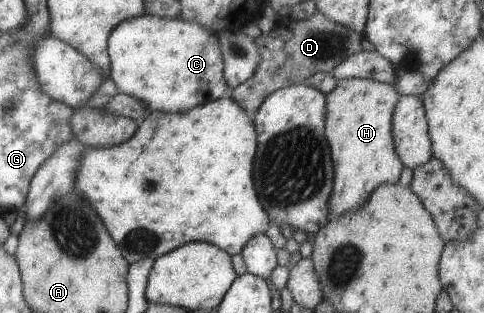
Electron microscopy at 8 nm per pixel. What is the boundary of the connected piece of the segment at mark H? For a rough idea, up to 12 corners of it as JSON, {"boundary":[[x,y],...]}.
{"boundary":[[393,85],[325,94],[329,221],[398,183]]}

